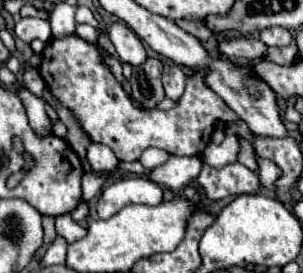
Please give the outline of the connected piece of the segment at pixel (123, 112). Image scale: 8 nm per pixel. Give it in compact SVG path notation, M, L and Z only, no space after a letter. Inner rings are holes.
M77 35L51 39L43 51L39 73L49 85L51 93L65 107L73 109L75 117L79 119L91 141L111 147L119 161L137 161L147 147L159 147L171 155L201 157L205 145L211 139L215 121L237 121L237 115L221 101L221 97L205 87L203 77L199 77L201 73L193 73L193 77L187 81L185 93L177 101L175 109L155 109L153 113L137 109L109 71L109 67L101 61L95 45L79 39ZM57 81L61 81L61 89L57 89Z

